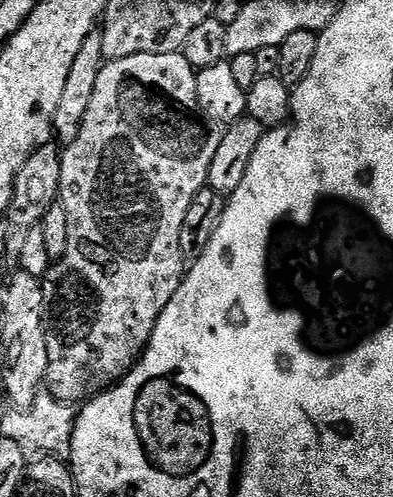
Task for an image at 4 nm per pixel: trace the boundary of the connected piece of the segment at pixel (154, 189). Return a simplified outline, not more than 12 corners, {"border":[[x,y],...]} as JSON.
{"border":[[178,52],[107,60],[62,153],[45,381],[143,355],[223,132]]}

